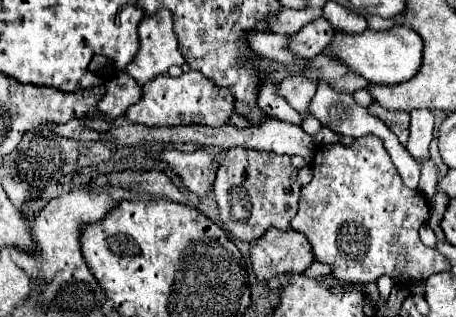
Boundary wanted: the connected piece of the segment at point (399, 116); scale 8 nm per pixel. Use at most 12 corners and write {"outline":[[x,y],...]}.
{"outline":[[376,102],[368,106],[370,114],[382,118],[398,136],[408,144],[410,114],[390,112]]}

